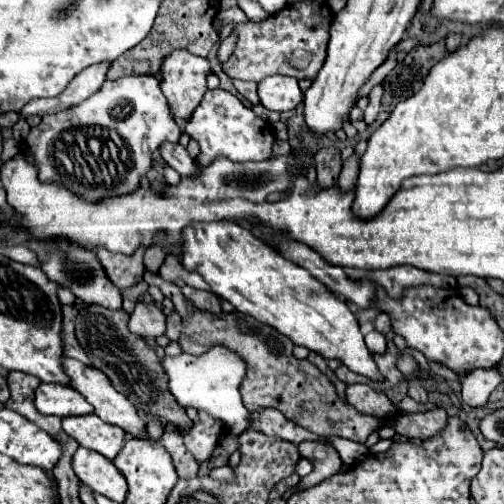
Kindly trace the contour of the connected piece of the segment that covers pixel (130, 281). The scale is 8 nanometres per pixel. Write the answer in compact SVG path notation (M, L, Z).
M97 247L97 257L101 265L105 267L109 279L117 283L117 287L123 291L143 279L143 247L139 247L133 255L121 255L121 253L111 253L105 247Z

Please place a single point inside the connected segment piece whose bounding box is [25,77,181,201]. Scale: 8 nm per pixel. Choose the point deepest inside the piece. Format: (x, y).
(132, 112)

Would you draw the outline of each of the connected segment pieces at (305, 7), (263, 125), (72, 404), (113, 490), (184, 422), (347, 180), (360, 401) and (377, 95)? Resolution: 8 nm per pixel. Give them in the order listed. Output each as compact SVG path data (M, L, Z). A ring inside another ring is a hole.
M299 1L291 7L285 7L279 14L270 15L259 23L239 23L237 33L239 41L233 57L223 63L223 71L231 79L255 81L269 75L291 75L295 79L313 79L325 61L325 49L329 41L329 23L333 13L327 5L317 1Z
M211 89L205 93L199 107L193 111L193 117L185 127L185 133L199 143L201 153L197 155L195 163L201 169L209 167L217 157L227 157L235 163L265 161L271 157L271 147L275 143L271 125L261 117L257 117L235 95L223 89Z
M41 383L35 391L35 407L43 415L85 415L93 413L93 405L73 387L61 383Z
M79 447L73 455L73 471L81 483L91 487L93 493L107 495L111 501L123 503L127 495L127 481L101 453Z
M95 305L95 309L83 307L75 317L75 337L91 359L91 365L99 367L111 379L113 387L123 393L139 413L151 415L165 423L173 423L181 433L189 431L193 427L193 421L187 417L183 407L177 407L177 403L173 403L165 373L161 371L161 359L141 337L129 333L127 321L129 315L123 309L109 311L101 305Z
M349 157L345 163L343 163L343 169L341 169L341 175L339 175L339 181L337 185L341 185L341 189L347 193L347 191L353 191L355 187L355 181L357 181L357 167L359 167L359 157Z
M349 385L347 401L363 415L389 419L397 415L397 407L387 399L385 393L371 389L369 385Z
M373 87L371 93L369 93L369 105L367 105L367 113L365 113L365 121L367 125L371 125L379 113L379 107L381 107L381 97L383 97L383 87Z

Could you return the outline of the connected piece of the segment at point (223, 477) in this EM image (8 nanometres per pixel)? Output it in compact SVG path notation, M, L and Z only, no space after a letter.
M225 465L225 467L215 467L215 469L209 471L209 477L219 479L219 481L233 481L233 479L235 479L235 471L233 471L229 465Z

